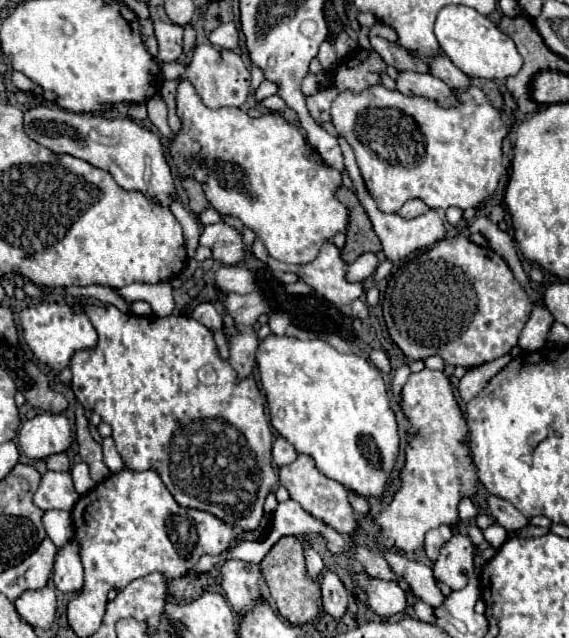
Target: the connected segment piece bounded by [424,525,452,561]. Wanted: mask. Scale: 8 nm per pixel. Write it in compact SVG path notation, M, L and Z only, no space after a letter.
M440 525L432 531L426 533L426 543L424 543L424 549L426 549L426 555L436 561L438 559L438 551L440 547L452 537L452 527L450 525Z

